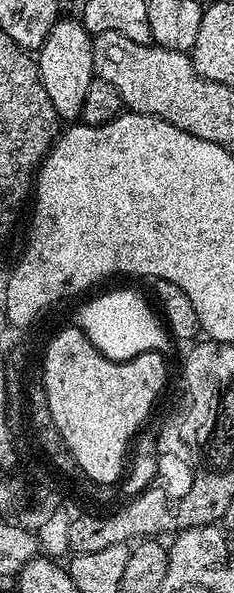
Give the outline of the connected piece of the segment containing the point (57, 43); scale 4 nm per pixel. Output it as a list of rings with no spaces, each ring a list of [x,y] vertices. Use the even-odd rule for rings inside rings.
[[[59,19],[52,31],[48,31],[48,39],[44,39],[41,49],[37,50],[36,60],[44,91],[48,91],[48,99],[52,99],[52,107],[58,112],[59,118],[66,123],[77,122],[82,116],[88,83],[95,79],[91,34],[86,32],[81,20]]]

